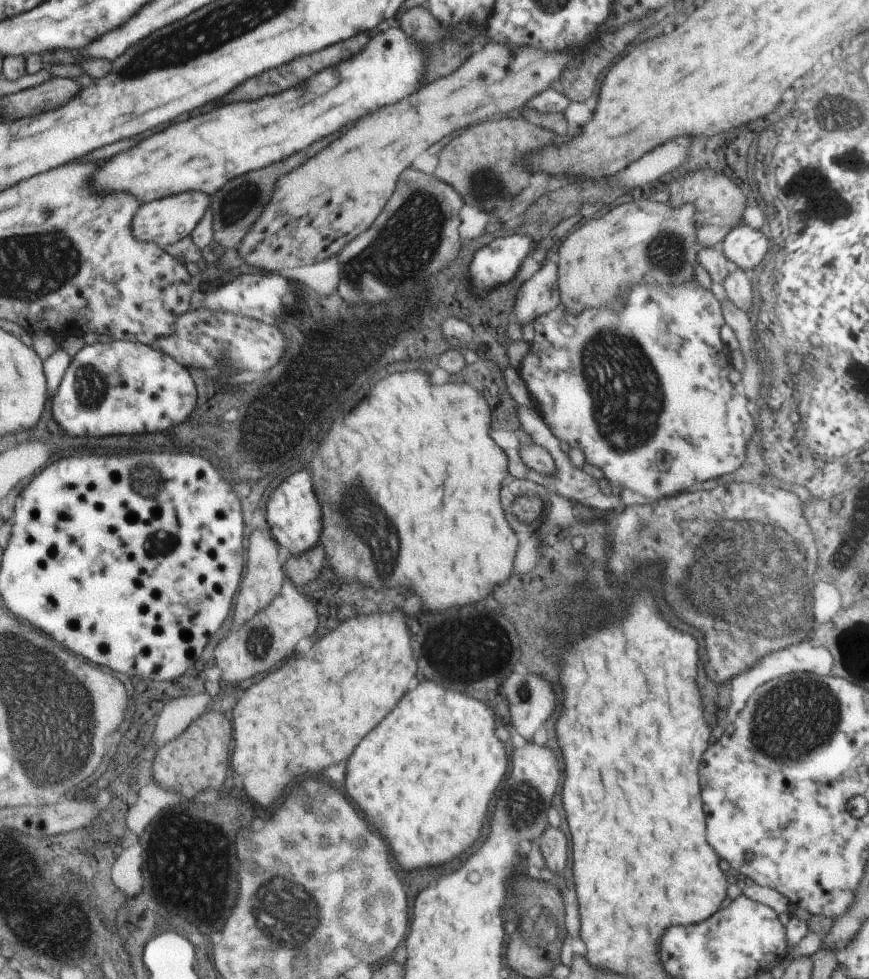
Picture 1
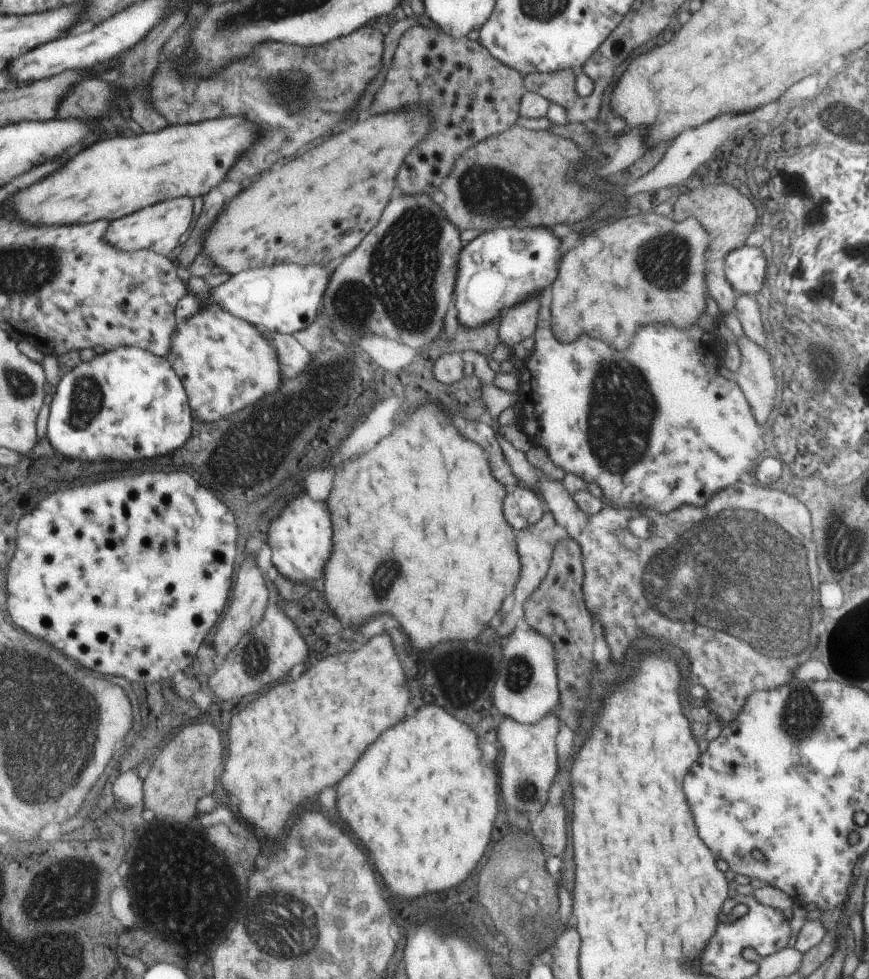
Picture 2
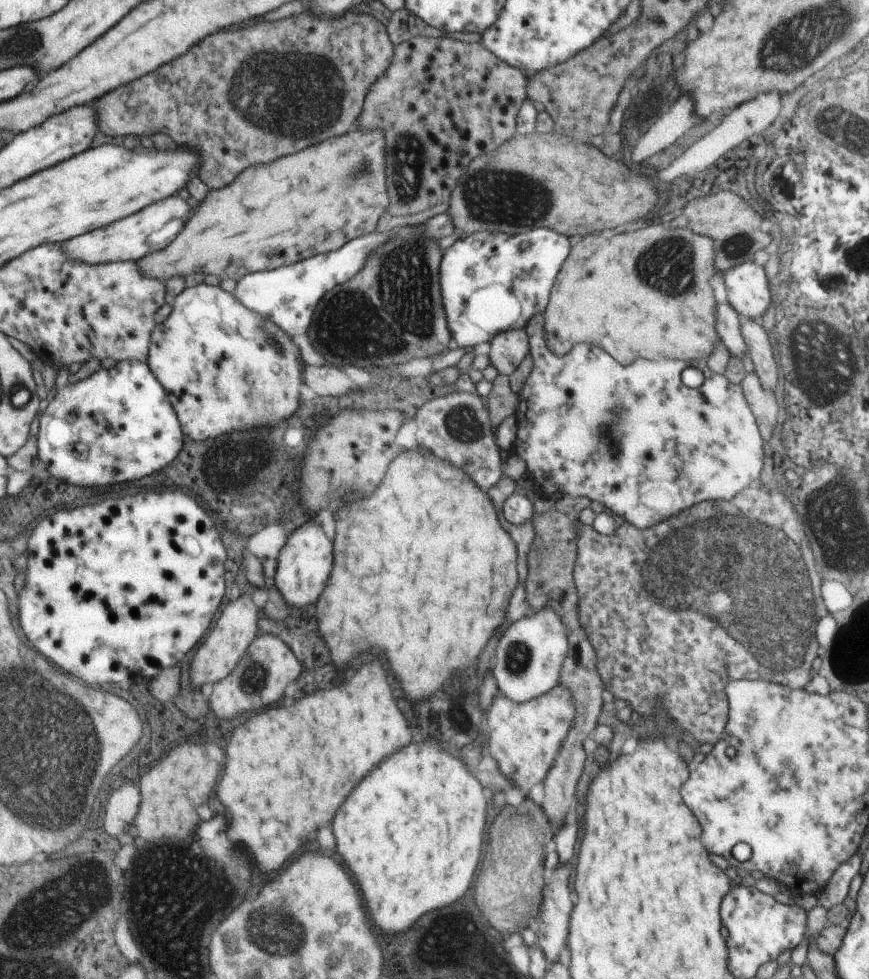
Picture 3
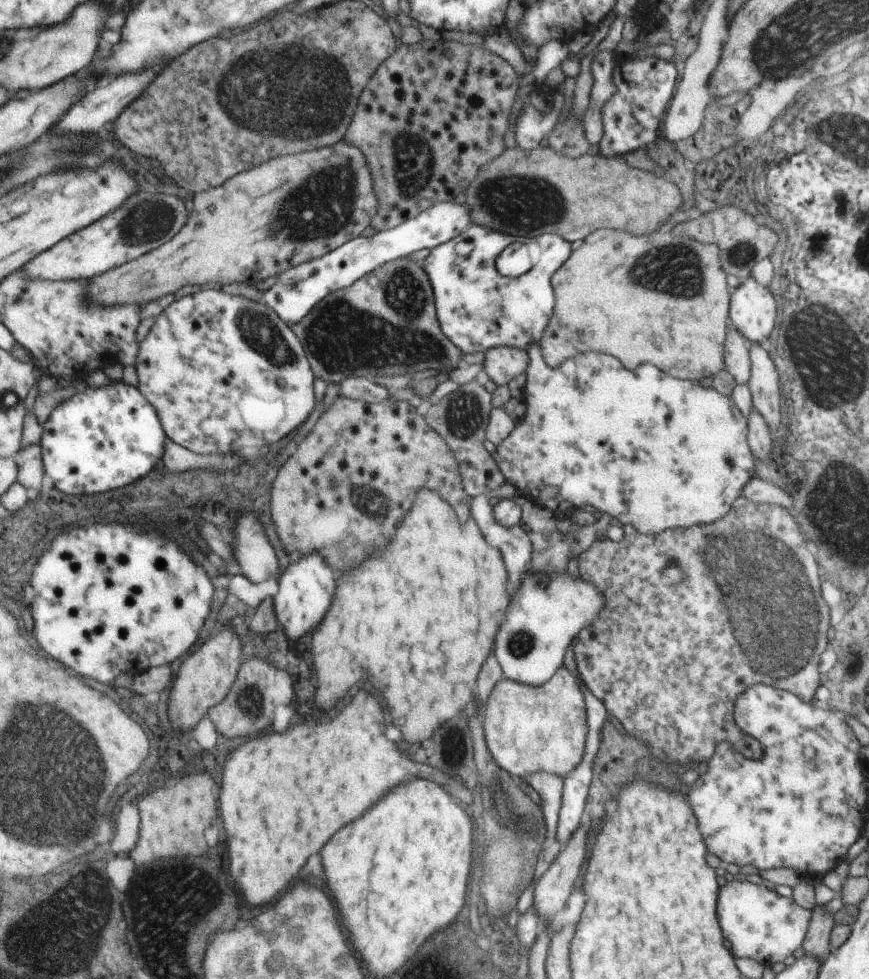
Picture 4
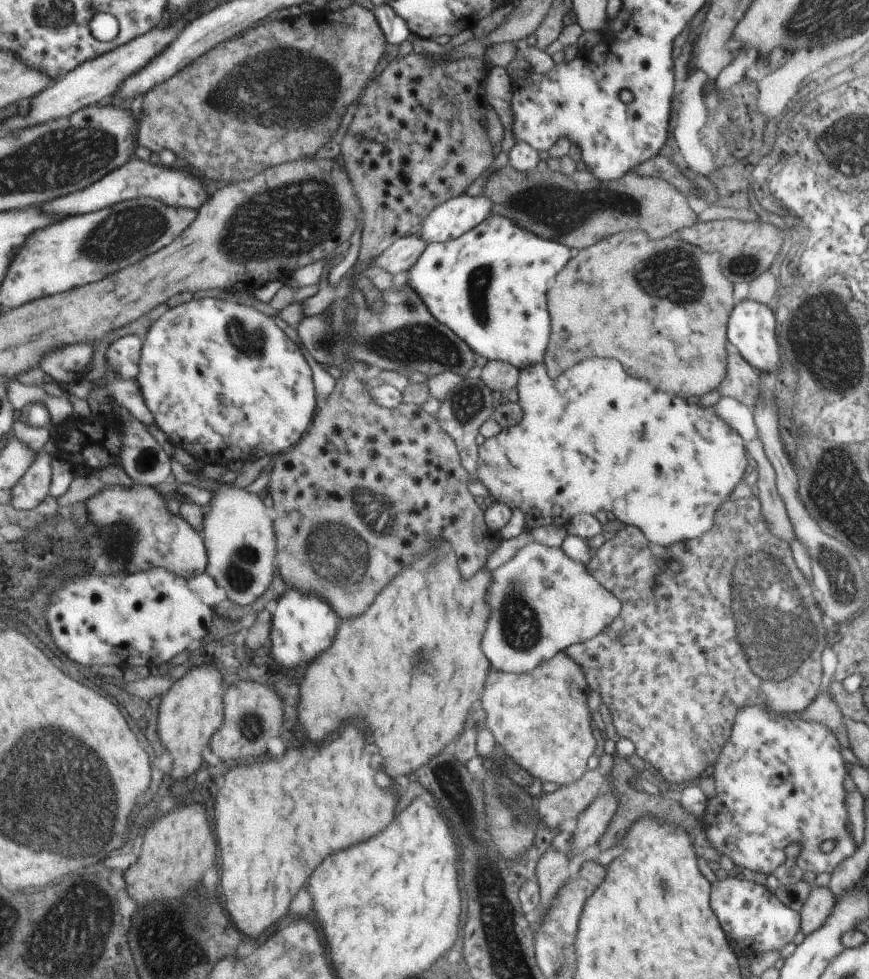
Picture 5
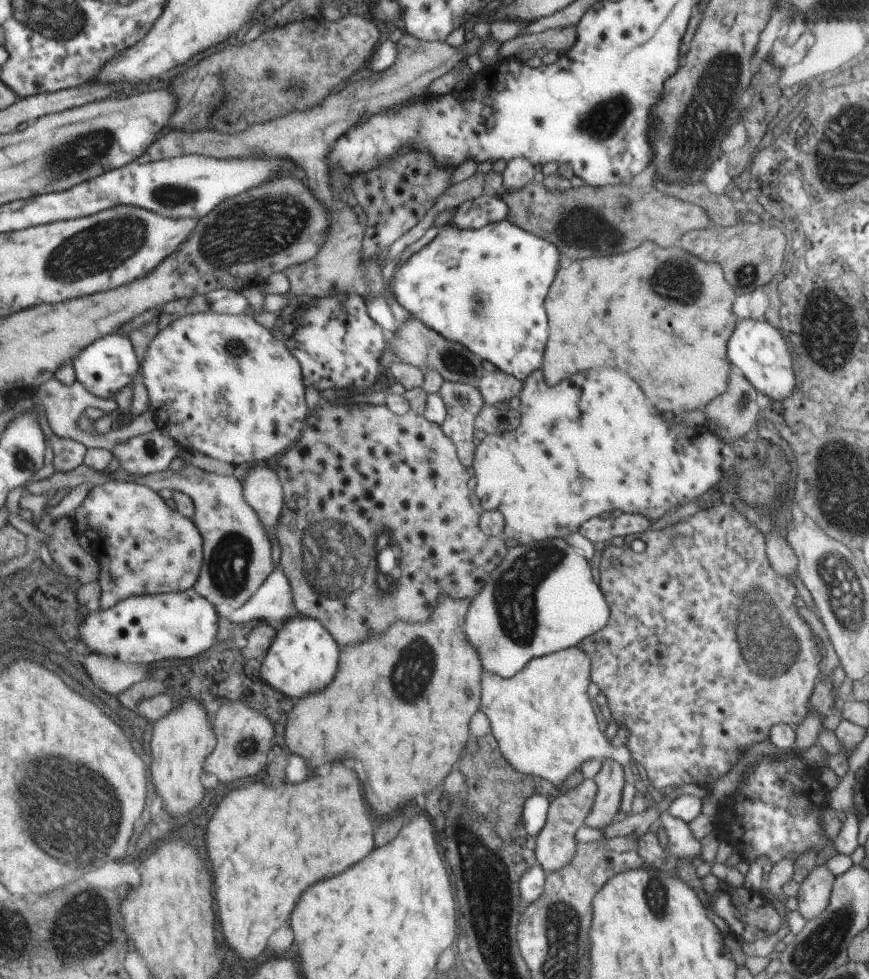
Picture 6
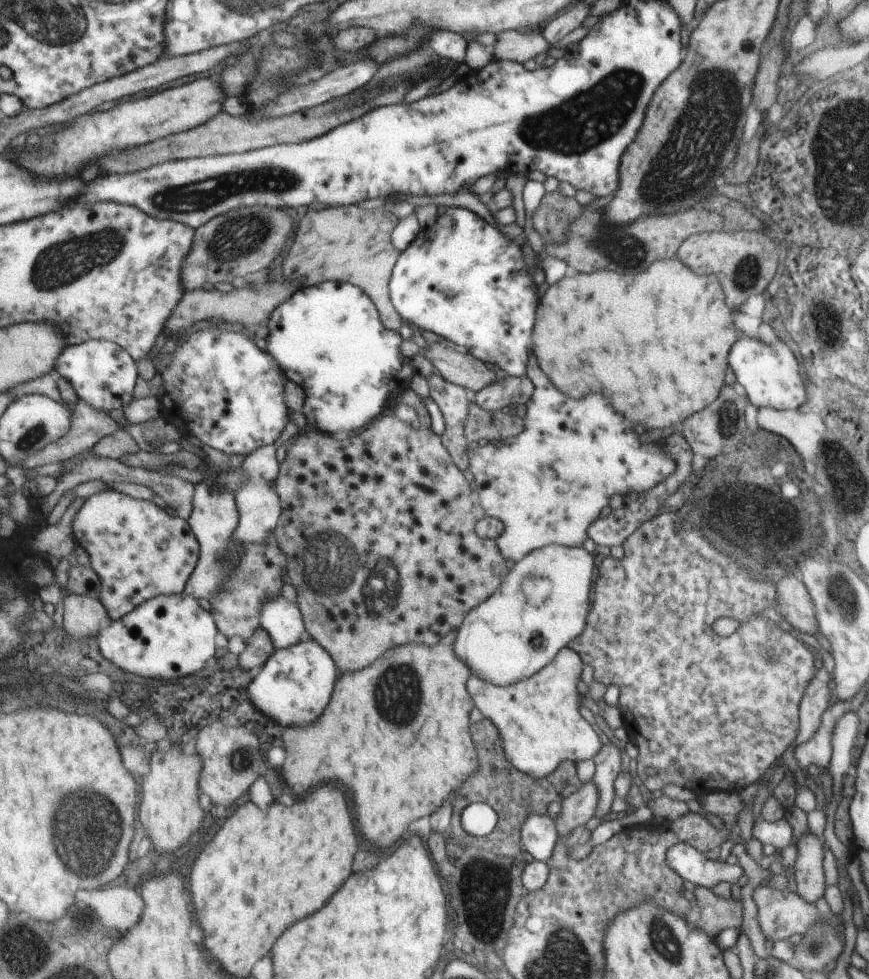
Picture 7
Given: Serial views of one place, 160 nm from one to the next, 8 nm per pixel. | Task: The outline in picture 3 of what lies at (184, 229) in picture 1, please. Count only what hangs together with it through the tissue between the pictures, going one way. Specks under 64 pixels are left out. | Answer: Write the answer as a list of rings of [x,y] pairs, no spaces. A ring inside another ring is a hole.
[[[164,198],[164,202],[154,202],[148,206],[148,210],[140,210],[140,214],[132,214],[128,218],[122,218],[120,222],[113,222],[104,228],[81,234],[78,237],[68,239],[63,244],[67,256],[72,261],[99,265],[102,263],[117,263],[126,261],[137,261],[147,254],[159,252],[166,249],[170,242],[180,234],[184,224],[190,218],[190,208],[186,200],[176,198]]]

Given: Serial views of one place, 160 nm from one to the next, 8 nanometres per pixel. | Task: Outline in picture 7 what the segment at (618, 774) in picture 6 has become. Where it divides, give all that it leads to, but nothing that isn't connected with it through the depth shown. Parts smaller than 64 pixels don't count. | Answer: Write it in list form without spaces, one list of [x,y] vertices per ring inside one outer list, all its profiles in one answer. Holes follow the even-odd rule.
[[[604,739],[602,748],[593,758],[595,773],[592,781],[599,790],[599,801],[595,812],[598,818],[604,818],[611,811],[615,797],[614,781],[622,768],[621,752],[616,744]]]

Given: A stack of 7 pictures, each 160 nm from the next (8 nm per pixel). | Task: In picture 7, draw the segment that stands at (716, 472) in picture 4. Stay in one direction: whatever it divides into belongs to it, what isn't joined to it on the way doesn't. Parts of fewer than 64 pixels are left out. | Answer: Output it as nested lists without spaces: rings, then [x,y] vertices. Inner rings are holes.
[[[533,352],[532,357],[528,357],[527,373],[525,375],[530,378],[535,387],[531,399],[527,402],[526,417],[523,419],[525,424],[524,430],[519,435],[504,440],[492,441],[486,444],[486,446],[478,446],[474,449],[471,447],[467,448],[469,472],[471,472],[474,477],[474,484],[477,486],[477,491],[474,493],[475,502],[482,506],[486,517],[494,517],[503,522],[503,533],[492,542],[496,542],[506,562],[512,560],[512,562],[515,563],[520,562],[520,559],[524,558],[530,551],[541,549],[548,545],[582,547],[582,543],[588,537],[588,527],[598,518],[599,513],[603,514],[605,512],[604,508],[609,505],[610,497],[613,494],[619,493],[627,501],[627,496],[631,494],[632,491],[636,491],[638,494],[651,489],[654,485],[663,481],[664,478],[669,477],[676,468],[671,455],[666,455],[663,452],[661,448],[663,444],[649,443],[642,445],[638,442],[639,435],[632,431],[632,424],[630,424],[626,418],[622,418],[620,414],[616,414],[616,410],[612,410],[610,398],[606,400],[601,393],[592,393],[583,399],[564,397],[554,384],[552,384],[552,381],[544,374]]]

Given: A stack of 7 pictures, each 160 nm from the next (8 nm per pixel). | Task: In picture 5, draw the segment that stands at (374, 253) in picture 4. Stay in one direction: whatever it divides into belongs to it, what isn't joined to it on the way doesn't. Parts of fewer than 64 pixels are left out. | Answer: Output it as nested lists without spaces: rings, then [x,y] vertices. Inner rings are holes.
[[[460,195],[439,204],[417,232],[428,243],[443,243],[472,230],[492,214],[493,202],[486,195]]]

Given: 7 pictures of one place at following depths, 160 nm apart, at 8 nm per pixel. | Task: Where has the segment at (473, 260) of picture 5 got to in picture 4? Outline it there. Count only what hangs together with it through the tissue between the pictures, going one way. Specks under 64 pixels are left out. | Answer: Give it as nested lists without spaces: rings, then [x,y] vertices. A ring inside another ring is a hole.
[[[472,223],[456,238],[434,247],[419,265],[432,286],[440,328],[464,355],[498,347],[524,351],[528,345],[538,345],[543,337],[555,305],[552,275],[571,254],[571,242],[560,235],[516,238]],[[521,241],[526,241],[532,267],[517,277],[500,274],[495,267],[498,255],[509,244]]]

